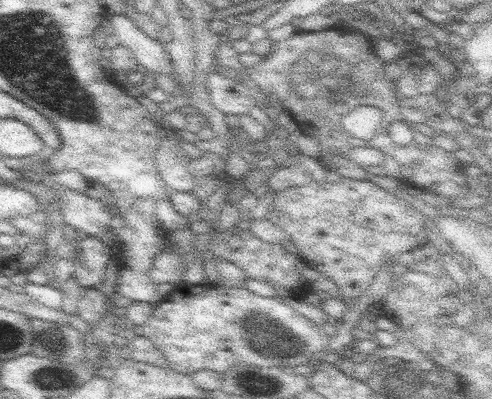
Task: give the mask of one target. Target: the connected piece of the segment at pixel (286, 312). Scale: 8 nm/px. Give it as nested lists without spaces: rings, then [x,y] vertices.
[[[208,281],[199,285],[181,284],[175,286],[156,306],[149,320],[141,326],[142,334],[155,343],[173,370],[183,374],[199,370],[213,370],[221,374],[233,364],[245,363],[261,368],[289,365],[307,370],[309,360],[314,354],[329,348],[331,340],[331,336],[323,330],[319,317],[307,318],[281,297],[263,297],[247,287],[231,287]]]

